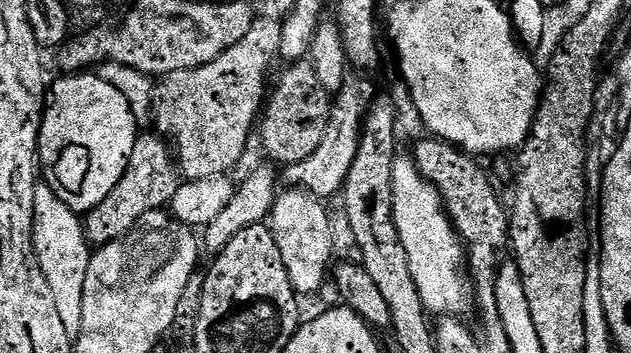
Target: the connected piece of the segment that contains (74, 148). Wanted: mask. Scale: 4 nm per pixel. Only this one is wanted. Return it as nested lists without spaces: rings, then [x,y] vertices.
[[[84,71],[60,78],[52,89],[50,86],[49,104],[43,111],[39,132],[39,167],[42,180],[57,195],[57,199],[61,199],[61,203],[65,203],[73,212],[86,215],[103,202],[117,183],[121,183],[121,175],[125,175],[129,155],[133,155],[141,129],[121,91],[94,72]]]

